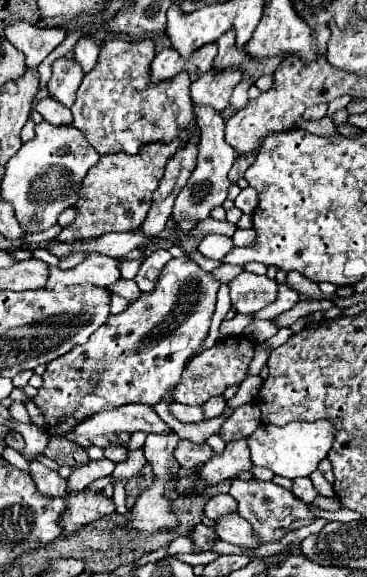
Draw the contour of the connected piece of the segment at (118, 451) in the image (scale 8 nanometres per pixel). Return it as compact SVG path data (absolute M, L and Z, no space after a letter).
M111 442L107 448L103 448L103 454L105 454L105 458L109 458L113 462L125 462L125 458L127 458L127 450L115 442Z

